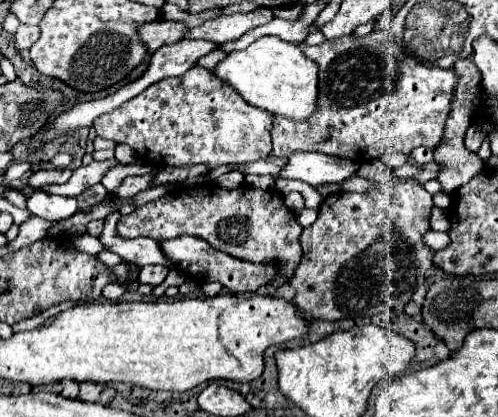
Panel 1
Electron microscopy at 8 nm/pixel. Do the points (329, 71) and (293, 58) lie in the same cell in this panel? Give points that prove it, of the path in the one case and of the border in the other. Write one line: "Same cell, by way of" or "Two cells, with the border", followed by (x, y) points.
Two cells, with the border (302, 120), (312, 115), (317, 109), (319, 69), (316, 63), (313, 62), (313, 59), (308, 59), (304, 55), (298, 44)

